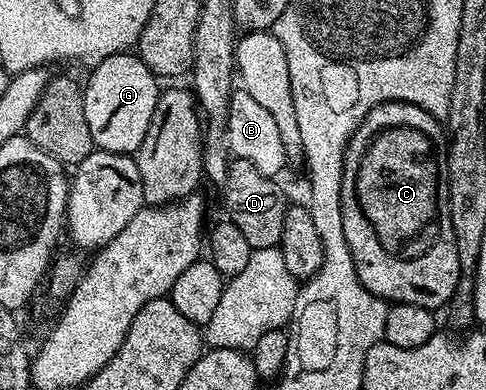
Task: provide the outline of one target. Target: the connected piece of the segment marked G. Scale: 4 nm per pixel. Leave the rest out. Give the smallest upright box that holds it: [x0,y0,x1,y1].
[84,54,160,155]

